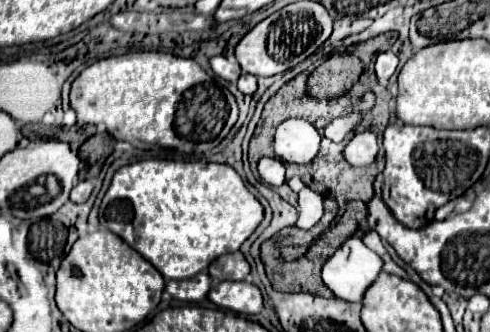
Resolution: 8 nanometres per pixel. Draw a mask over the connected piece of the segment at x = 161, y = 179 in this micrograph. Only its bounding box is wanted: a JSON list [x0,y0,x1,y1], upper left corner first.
[101,158,263,280]

